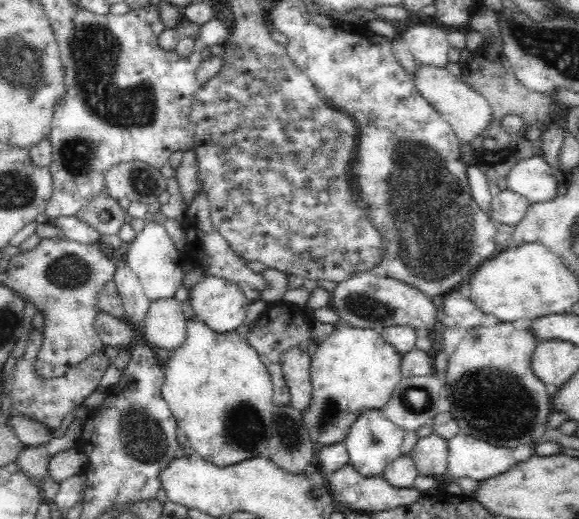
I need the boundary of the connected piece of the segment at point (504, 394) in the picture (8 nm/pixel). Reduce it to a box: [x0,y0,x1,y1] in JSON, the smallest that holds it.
[442,321,552,449]

